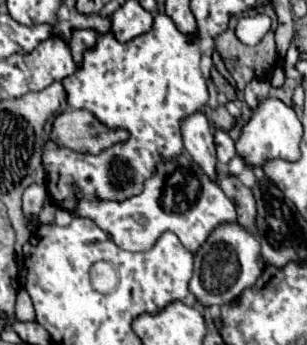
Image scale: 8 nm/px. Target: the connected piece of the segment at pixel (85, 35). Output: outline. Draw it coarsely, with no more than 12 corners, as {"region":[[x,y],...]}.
{"region":[[74,29],[70,51],[76,65],[84,49],[92,47],[98,33],[94,29]]}

